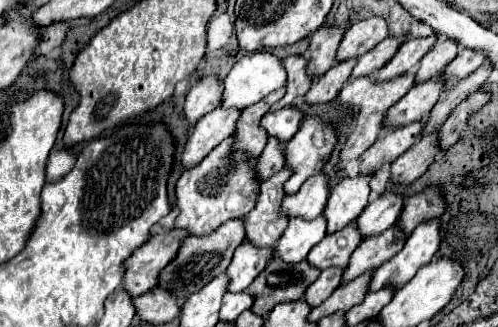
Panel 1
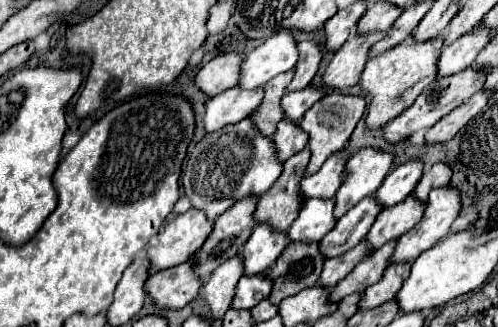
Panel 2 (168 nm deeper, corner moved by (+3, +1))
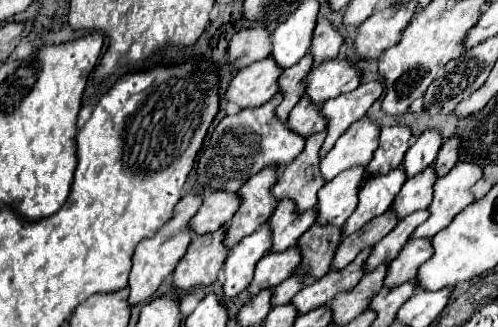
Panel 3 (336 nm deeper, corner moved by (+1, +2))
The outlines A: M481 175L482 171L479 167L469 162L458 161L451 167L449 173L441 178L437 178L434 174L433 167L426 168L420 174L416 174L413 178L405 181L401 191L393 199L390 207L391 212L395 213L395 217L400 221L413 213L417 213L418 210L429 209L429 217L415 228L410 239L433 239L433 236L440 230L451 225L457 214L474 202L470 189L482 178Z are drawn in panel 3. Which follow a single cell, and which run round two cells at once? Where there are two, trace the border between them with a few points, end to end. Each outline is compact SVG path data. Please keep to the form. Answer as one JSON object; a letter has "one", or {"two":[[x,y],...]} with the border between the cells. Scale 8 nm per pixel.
{"A":{"two":[[437,178],[434,181],[433,194],[428,208]]}}

